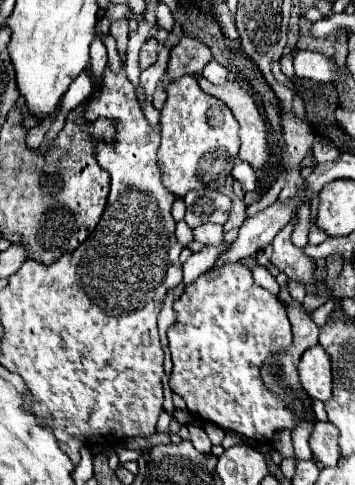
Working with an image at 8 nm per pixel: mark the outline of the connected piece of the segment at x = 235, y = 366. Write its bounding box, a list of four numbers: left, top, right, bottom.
[168,263,298,441]

